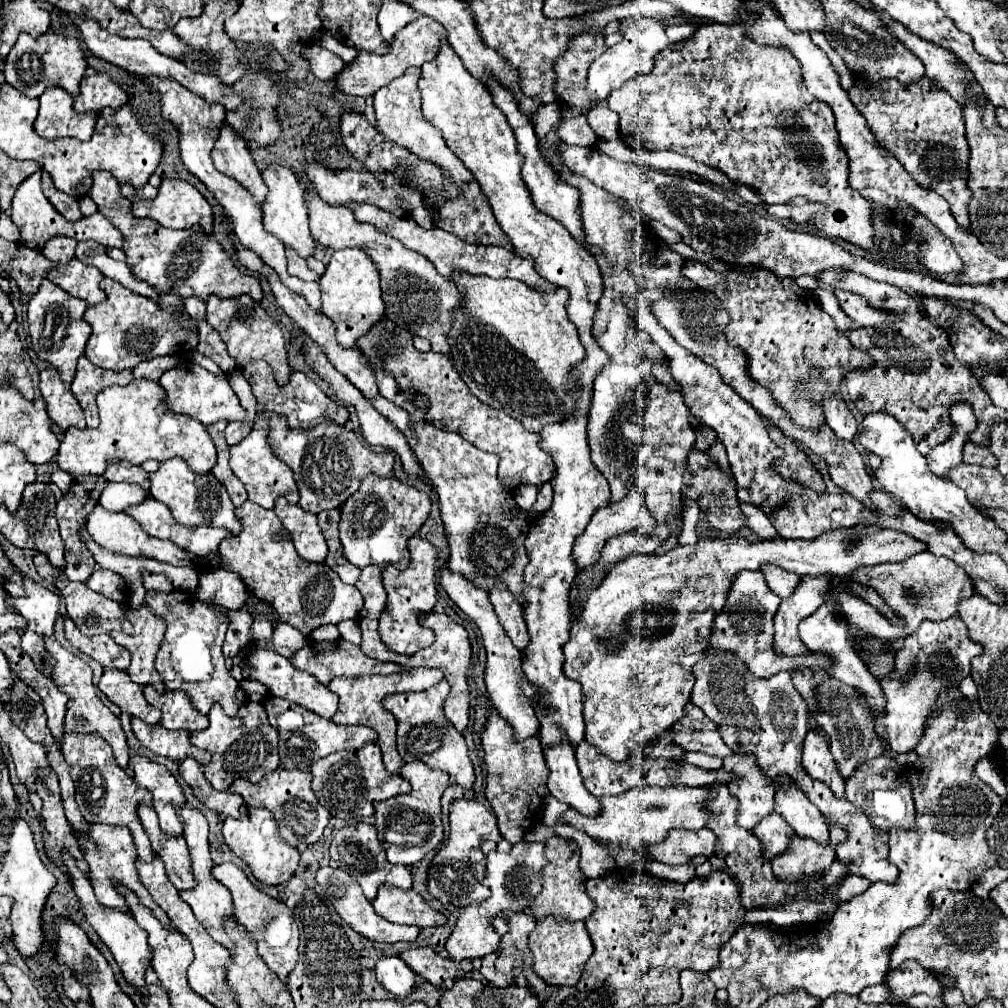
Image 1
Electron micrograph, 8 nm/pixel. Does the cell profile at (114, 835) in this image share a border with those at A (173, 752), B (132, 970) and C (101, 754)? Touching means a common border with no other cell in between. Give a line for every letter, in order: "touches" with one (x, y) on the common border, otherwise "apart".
A: apart
B: touches (102, 903)
C: touches (128, 832)

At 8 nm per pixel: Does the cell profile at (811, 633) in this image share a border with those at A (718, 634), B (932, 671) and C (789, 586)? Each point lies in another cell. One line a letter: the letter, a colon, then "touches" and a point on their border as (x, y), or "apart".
A: touches (824, 654)
B: touches (884, 698)
C: apart

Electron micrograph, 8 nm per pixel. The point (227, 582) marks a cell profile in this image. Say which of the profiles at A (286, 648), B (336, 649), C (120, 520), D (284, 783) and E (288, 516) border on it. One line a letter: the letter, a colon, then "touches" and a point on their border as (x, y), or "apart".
A: apart
B: apart
C: touches (212, 569)
D: apart
E: apart

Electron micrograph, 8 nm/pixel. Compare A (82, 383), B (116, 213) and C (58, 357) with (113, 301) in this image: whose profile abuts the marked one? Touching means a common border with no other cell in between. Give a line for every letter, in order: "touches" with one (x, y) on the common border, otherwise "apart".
A: touches (104, 367)
B: touches (164, 309)
C: touches (90, 326)

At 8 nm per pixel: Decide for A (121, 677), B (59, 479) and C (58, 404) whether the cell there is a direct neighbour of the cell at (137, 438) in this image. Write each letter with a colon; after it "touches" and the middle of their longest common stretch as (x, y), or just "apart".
A: apart
B: touches (66, 471)
C: touches (74, 427)

